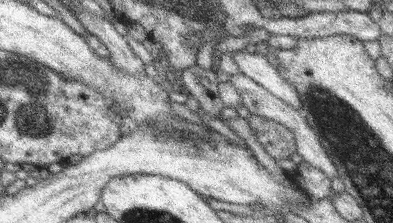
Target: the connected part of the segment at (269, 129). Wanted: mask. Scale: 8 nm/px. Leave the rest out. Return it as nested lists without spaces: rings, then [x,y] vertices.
[[[258,116],[247,117],[250,131],[258,145],[272,157],[272,159],[289,159],[296,153],[293,135],[283,125],[267,123]]]

